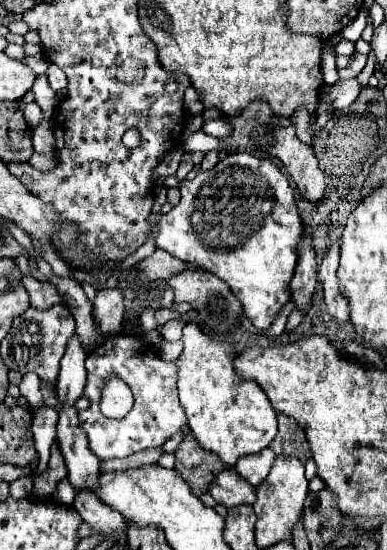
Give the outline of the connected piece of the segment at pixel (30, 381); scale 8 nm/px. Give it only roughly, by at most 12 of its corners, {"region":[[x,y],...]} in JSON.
{"region":[[29,372],[19,384],[33,410],[43,406],[39,376]]}

